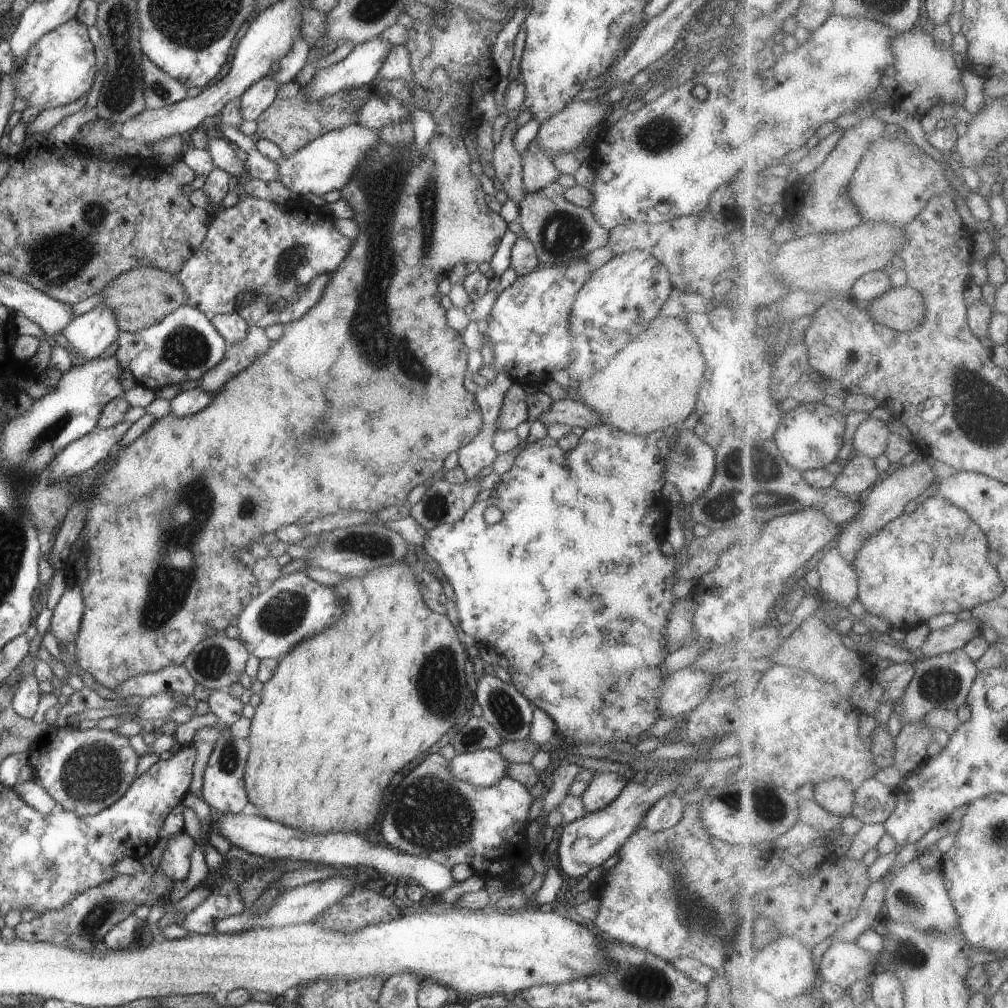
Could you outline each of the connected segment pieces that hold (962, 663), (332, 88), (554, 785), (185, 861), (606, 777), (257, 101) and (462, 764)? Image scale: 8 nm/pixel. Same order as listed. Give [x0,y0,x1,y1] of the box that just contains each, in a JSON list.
[[895,649,980,723],[306,37,392,101],[542,761,581,816],[161,832,195,883],[581,773,627,813],[240,76,281,120],[449,749,508,787]]

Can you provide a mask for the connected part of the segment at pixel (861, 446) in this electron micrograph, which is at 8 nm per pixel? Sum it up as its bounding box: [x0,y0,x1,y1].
[854,418,891,458]

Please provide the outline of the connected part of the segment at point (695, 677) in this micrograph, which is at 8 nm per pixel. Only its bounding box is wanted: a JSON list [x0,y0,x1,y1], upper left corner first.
[659,667,712,718]

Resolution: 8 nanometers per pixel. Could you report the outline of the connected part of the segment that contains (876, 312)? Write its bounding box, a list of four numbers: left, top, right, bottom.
[867,284,929,333]

